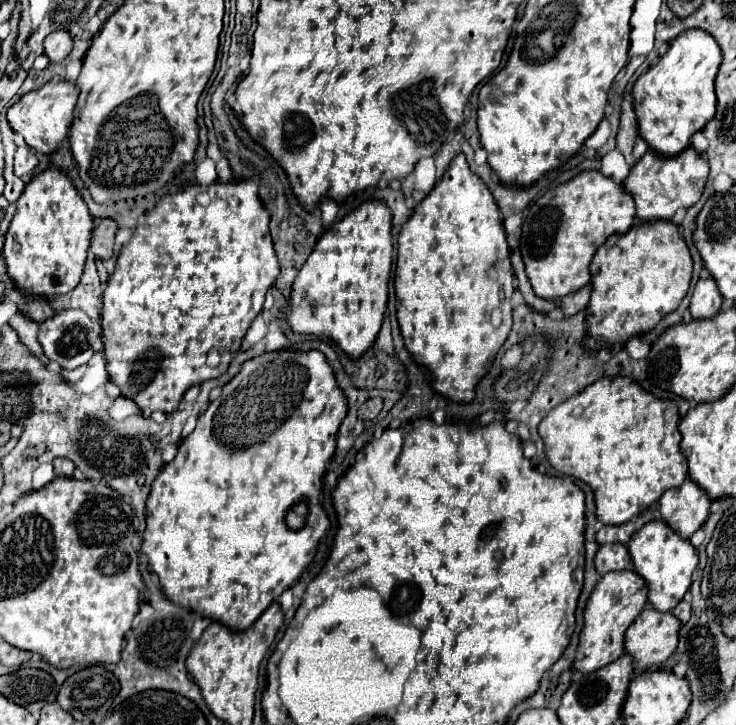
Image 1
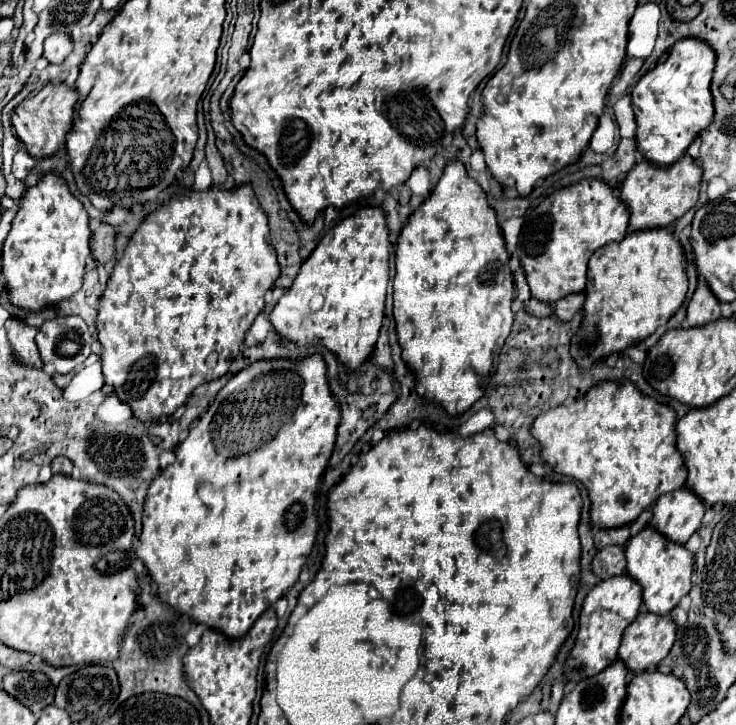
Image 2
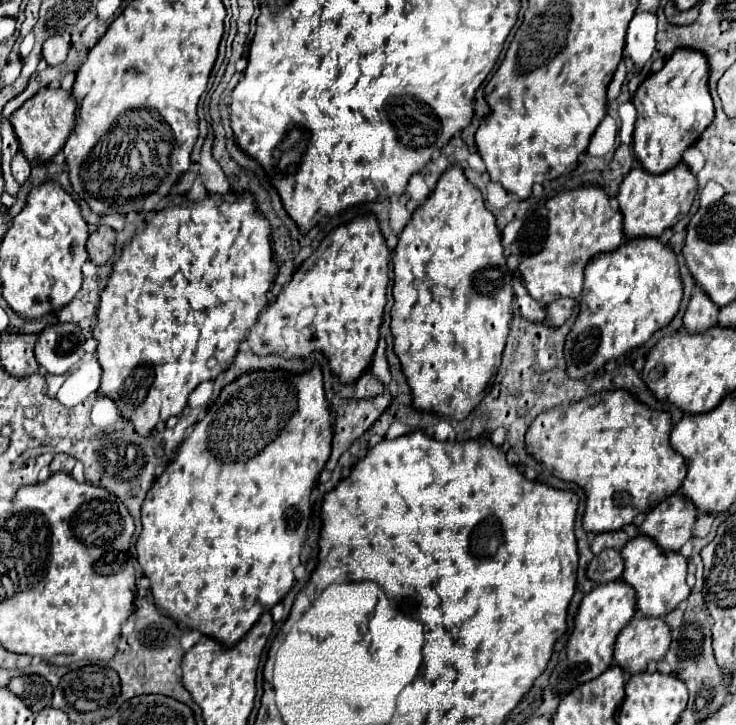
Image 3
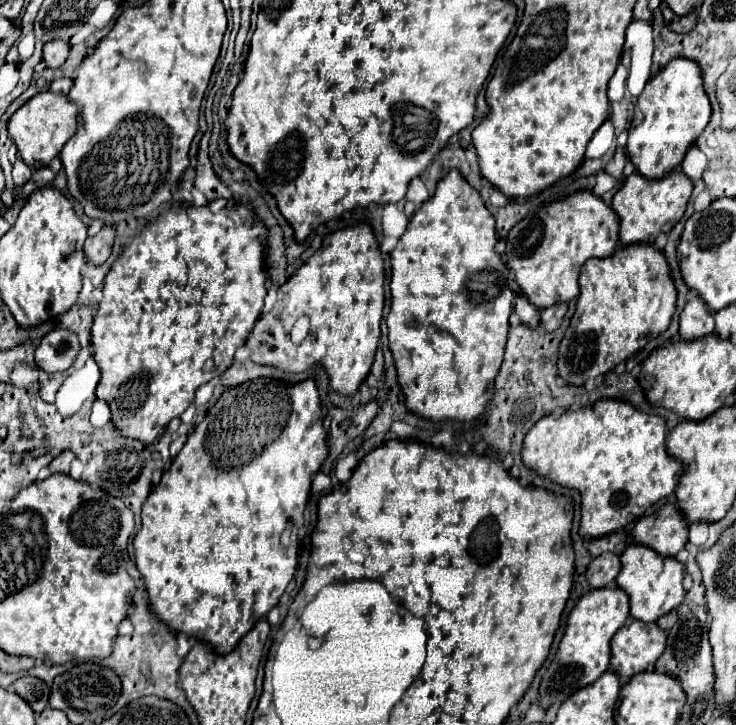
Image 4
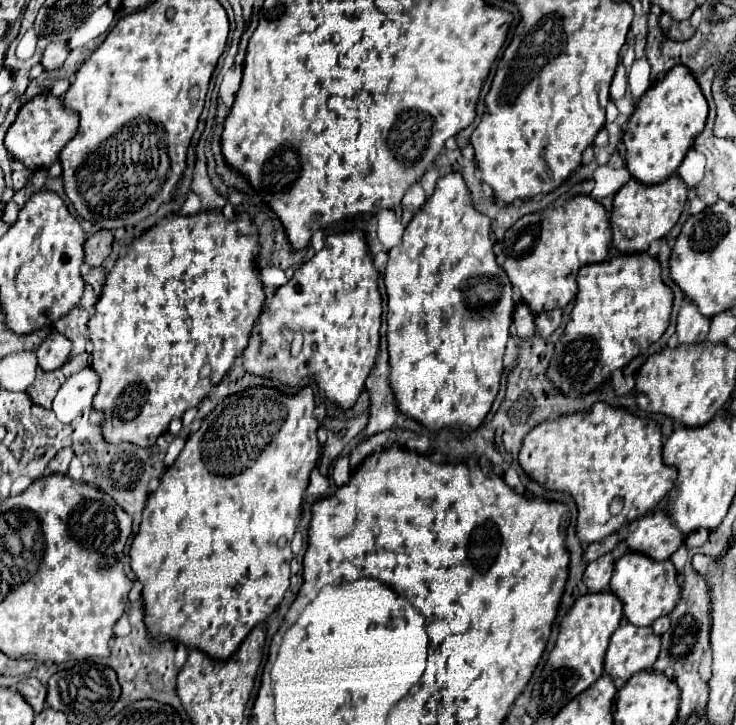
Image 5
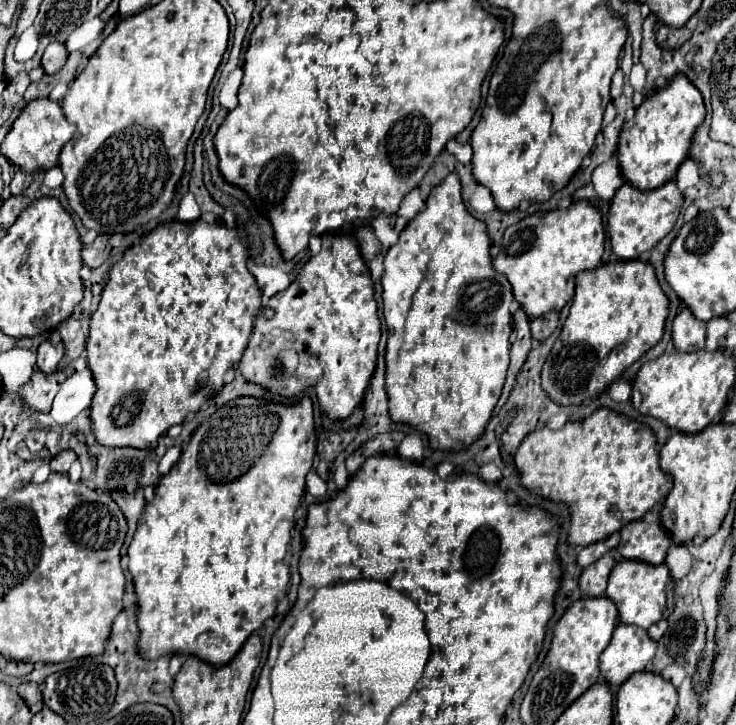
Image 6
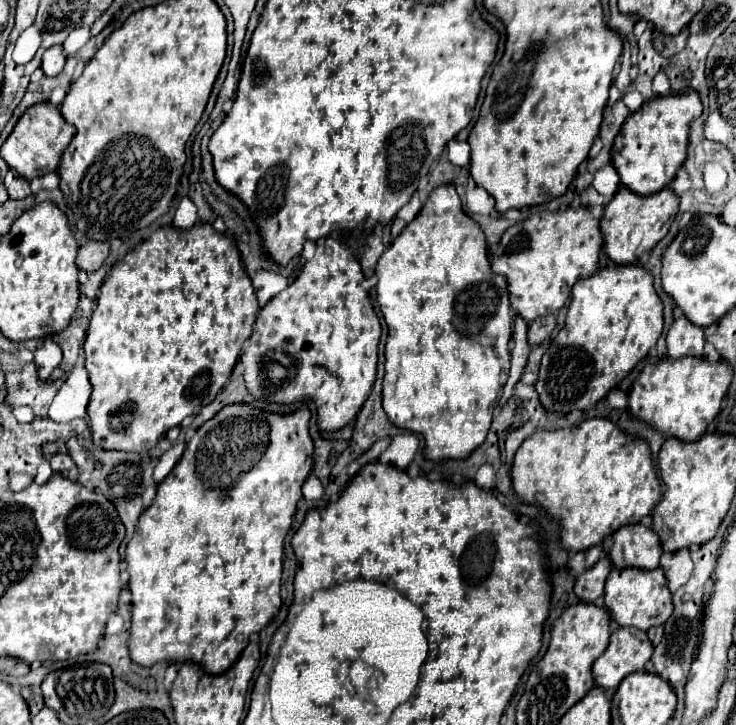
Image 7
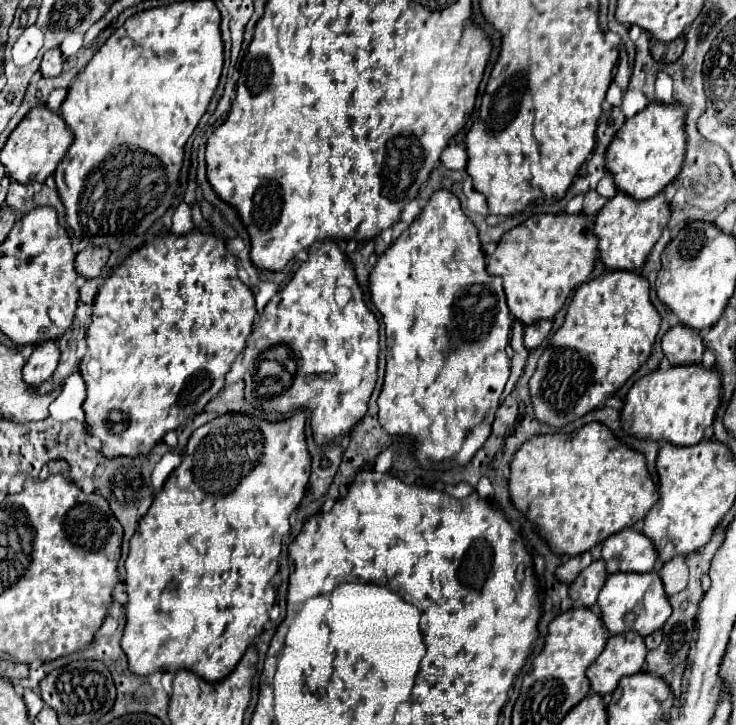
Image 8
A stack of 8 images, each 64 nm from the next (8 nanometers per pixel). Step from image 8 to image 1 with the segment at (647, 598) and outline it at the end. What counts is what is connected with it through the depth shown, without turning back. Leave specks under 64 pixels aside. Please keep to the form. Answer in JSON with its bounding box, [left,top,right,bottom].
[628,520,698,612]

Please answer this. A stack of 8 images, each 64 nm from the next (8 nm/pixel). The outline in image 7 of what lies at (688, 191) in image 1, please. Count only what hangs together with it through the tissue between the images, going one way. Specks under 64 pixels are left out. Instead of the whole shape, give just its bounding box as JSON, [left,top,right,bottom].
[600,186,680,264]

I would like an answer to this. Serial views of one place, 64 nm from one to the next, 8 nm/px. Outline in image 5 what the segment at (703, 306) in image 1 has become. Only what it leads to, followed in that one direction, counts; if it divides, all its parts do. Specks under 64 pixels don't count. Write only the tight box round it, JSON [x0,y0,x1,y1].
[678,300,710,344]

